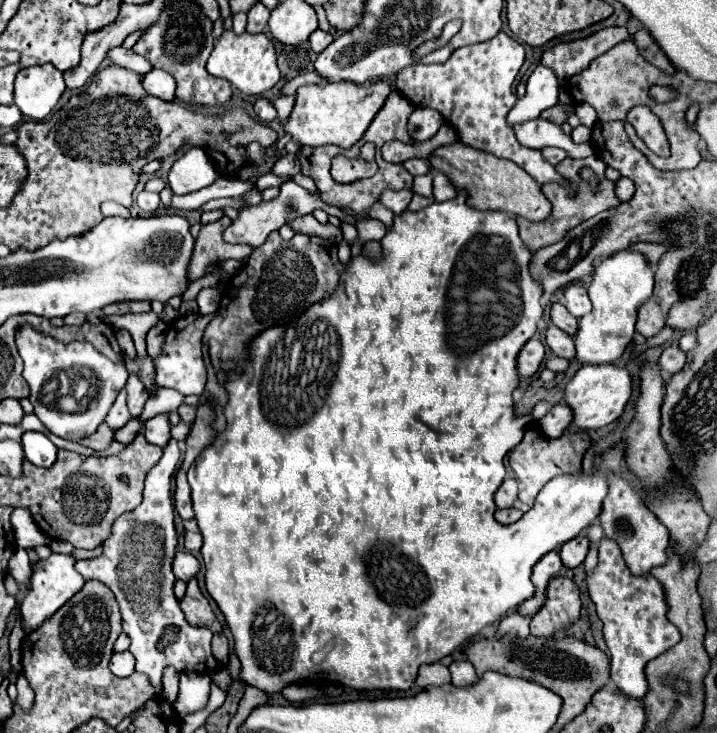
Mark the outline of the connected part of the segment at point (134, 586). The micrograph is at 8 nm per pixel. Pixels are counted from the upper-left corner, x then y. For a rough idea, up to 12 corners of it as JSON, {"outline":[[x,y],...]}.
{"outline":[[176,439],[84,579],[116,595],[136,671],[214,673],[212,631],[174,595]]}

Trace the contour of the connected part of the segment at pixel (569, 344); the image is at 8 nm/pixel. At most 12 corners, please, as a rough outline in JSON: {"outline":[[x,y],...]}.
{"outline":[[550,325],[546,343],[558,357],[576,355],[574,339]]}

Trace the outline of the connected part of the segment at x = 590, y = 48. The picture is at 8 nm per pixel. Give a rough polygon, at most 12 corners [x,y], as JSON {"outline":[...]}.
{"outline":[[608,27],[588,39],[558,43],[542,65],[558,81],[584,71],[596,55],[632,35]]}

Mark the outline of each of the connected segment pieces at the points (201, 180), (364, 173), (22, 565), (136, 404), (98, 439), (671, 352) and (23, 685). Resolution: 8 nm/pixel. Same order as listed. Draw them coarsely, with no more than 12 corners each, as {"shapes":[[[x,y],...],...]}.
{"shapes":[[[192,147],[172,165],[176,195],[212,185],[220,173],[204,149]],[[374,144],[360,147],[358,159],[336,155],[332,177],[354,183],[376,173]],[[20,547],[10,557],[10,573],[28,587],[32,575],[26,549]],[[136,375],[128,379],[128,411],[138,417],[148,391]],[[102,423],[80,445],[102,451],[114,441],[114,431]],[[676,343],[662,351],[658,365],[668,375],[678,373],[686,363]],[[22,673],[16,681],[18,699],[22,709],[30,709],[34,703],[34,691],[30,689]]]}

